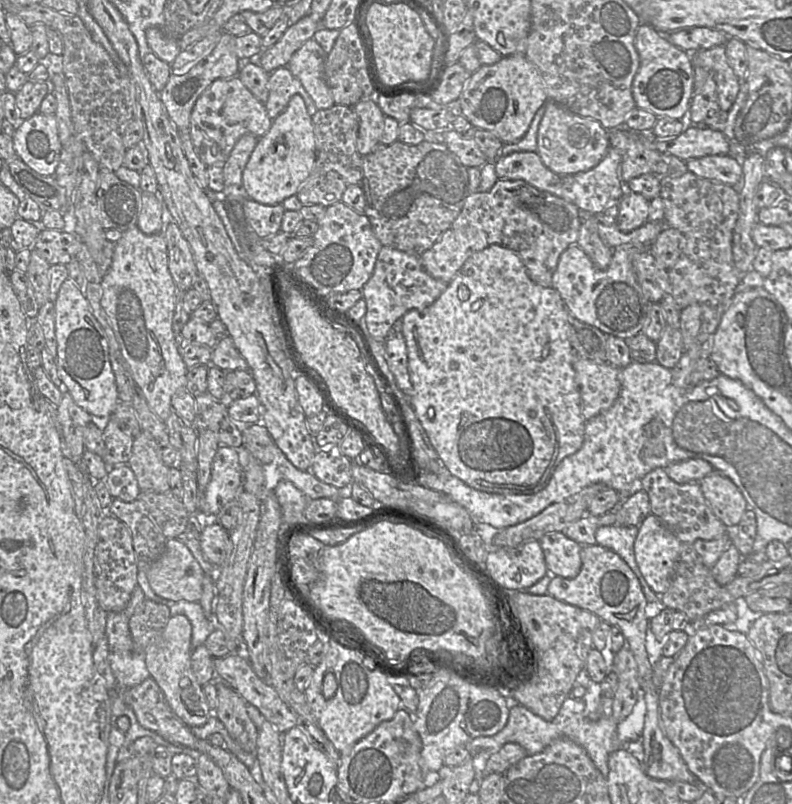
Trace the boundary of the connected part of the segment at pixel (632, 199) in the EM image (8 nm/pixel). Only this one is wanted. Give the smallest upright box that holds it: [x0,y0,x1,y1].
[616,192,649,231]

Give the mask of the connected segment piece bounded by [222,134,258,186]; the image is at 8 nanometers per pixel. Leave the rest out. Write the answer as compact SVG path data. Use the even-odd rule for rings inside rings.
M251 134L243 135L234 145L228 159L222 165L225 186L242 186L242 175L258 139Z

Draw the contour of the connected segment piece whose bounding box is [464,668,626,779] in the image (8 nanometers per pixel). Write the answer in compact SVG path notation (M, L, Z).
M586 668L582 669L575 679L573 687L578 686L586 688L585 694L581 698L567 697L558 714L552 720L545 720L517 703L510 709L507 724L501 731L492 736L480 736L467 742L464 747L472 756L476 772L475 778L483 778L487 759L506 743L519 744L529 755L533 755L542 752L559 738L569 739L581 746L606 778L609 755L626 745L620 743L616 738L618 723L612 718L613 698L601 698L600 683L594 683L590 680Z

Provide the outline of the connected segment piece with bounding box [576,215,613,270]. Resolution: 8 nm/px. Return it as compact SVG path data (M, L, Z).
M583 215L576 245L585 252L596 268L604 270L609 266L613 248L600 238L594 215Z

